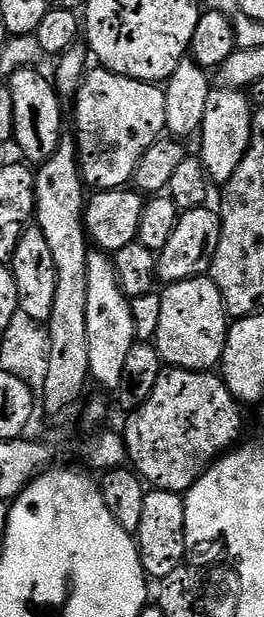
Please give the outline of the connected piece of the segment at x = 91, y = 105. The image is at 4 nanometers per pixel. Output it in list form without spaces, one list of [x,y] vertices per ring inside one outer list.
[[[104,67],[90,68],[86,72],[81,86],[77,88],[75,100],[77,106],[73,109],[73,121],[77,124],[77,134],[75,140],[77,142],[77,166],[81,169],[81,180],[86,186],[93,191],[104,191],[107,189],[123,189],[132,182],[135,171],[139,167],[139,159],[143,159],[143,155],[147,151],[147,147],[151,147],[156,141],[161,140],[166,132],[165,120],[167,119],[167,103],[165,102],[165,90],[160,84],[151,81],[136,81],[130,77],[124,77],[118,73],[112,73],[111,70]]]

